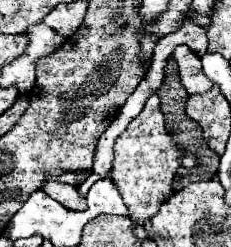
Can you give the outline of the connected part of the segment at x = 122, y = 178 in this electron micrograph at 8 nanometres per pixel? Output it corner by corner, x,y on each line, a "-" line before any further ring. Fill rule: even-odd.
153,94
143,112
127,126
127,130
115,140
113,148
113,170
111,170
111,180
115,182
125,206
127,206
127,216
137,222
145,224
151,220
163,202
167,202
173,194
173,178
177,170
183,168
195,168
199,166
199,160
195,154
181,152
175,144
175,140
169,136
165,128
165,118
159,110
159,98

